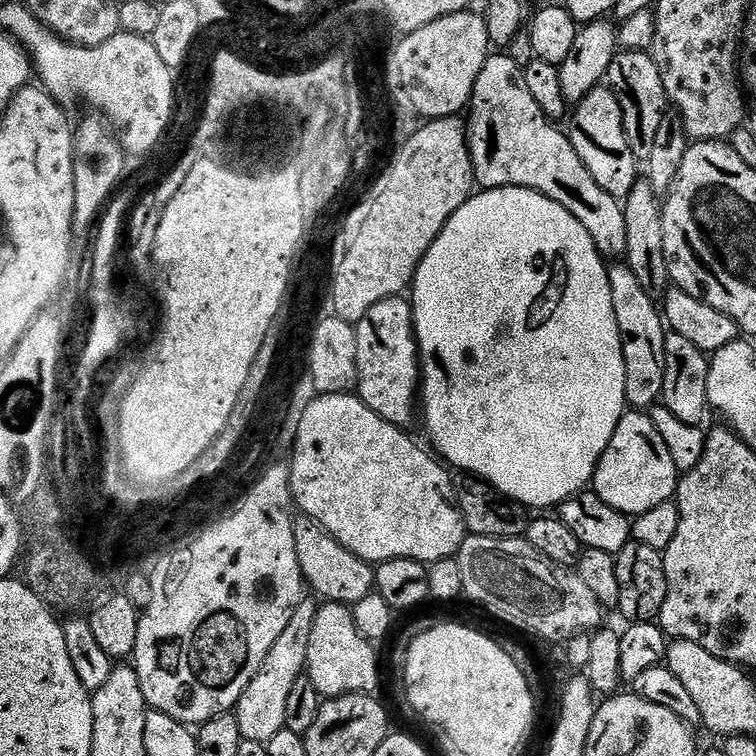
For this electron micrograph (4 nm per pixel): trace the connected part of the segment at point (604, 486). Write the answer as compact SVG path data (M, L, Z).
M628 410L618 422L606 450L592 475L591 487L606 506L614 506L621 514L635 518L662 506L676 495L678 473L666 442L658 435L651 415L644 410Z

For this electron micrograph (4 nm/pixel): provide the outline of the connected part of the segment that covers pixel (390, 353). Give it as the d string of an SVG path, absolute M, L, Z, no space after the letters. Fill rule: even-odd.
M391 296L388 300L370 306L366 314L354 326L358 346L358 395L363 404L370 406L374 414L386 418L386 422L408 426L412 415L418 412L418 389L420 386L420 354L416 351L416 331L412 321L412 306L407 299Z

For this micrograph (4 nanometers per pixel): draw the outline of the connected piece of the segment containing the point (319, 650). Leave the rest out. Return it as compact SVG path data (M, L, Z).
M324 602L314 614L314 627L310 630L310 650L306 675L314 682L321 698L372 694L380 684L380 672L376 669L376 652L373 641L358 634L354 626L351 607L347 604Z

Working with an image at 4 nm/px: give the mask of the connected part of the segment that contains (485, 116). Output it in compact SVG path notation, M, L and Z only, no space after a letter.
M489 55L482 74L478 74L478 82L474 82L472 102L466 109L468 149L477 185L484 190L529 188L541 192L570 210L586 226L601 256L623 257L627 250L623 203L594 182L590 170L578 158L578 150L574 150L567 131L556 124L559 123L553 122L542 106L534 102L530 90L526 90L521 61L512 56Z

